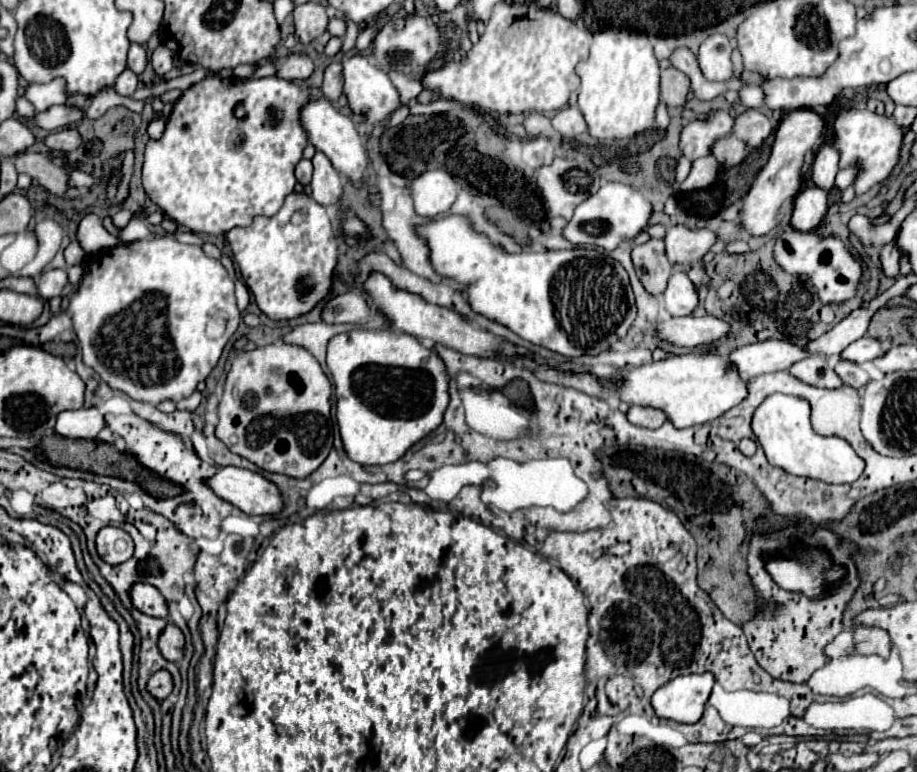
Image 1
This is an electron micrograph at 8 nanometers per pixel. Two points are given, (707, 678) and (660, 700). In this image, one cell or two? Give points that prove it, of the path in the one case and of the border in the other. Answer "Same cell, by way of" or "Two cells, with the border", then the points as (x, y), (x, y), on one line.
Same cell, by way of (684, 686)

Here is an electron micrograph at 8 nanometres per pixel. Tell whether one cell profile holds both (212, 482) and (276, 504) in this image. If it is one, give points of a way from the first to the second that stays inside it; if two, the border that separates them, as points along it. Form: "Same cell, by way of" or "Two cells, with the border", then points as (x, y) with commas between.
Same cell, by way of (246, 488)

